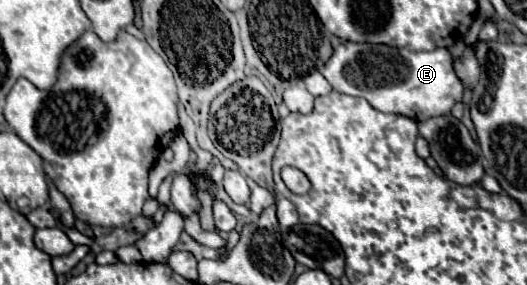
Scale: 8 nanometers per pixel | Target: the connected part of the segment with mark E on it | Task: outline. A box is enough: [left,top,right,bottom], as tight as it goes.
[323,41,463,123]

